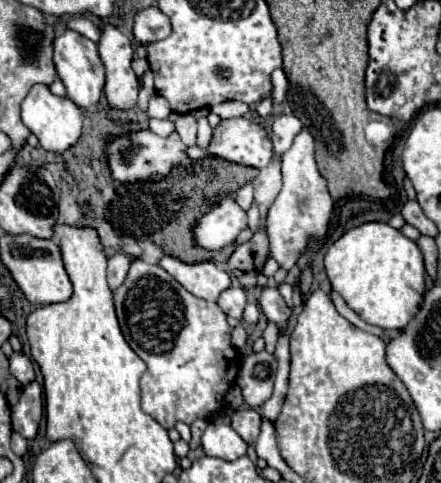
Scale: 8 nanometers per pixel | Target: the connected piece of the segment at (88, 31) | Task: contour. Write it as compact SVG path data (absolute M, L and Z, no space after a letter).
M74 16L74 18L70 18L70 20L68 20L68 28L74 28L76 32L80 32L84 38L92 40L94 44L96 44L98 38L100 38L98 26L94 26L94 24L92 24L88 18L84 18L84 16Z

